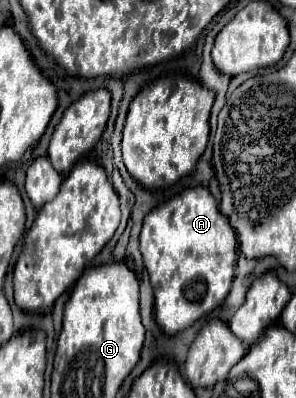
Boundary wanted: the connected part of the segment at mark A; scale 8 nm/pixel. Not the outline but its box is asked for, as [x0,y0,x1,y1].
[141,186,237,336]

